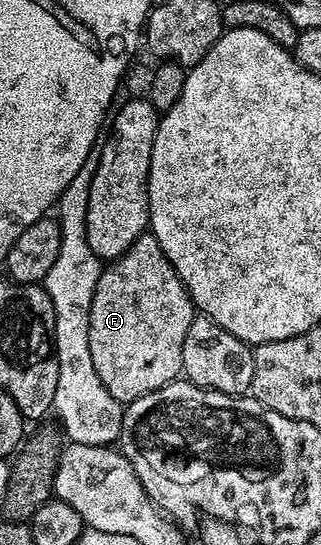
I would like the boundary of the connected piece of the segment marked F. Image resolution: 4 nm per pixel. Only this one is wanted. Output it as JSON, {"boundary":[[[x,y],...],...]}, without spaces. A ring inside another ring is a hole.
{"boundary":[[[150,233],[140,235],[138,241],[134,241],[134,245],[126,249],[126,253],[111,260],[100,272],[100,280],[94,289],[94,301],[90,305],[90,357],[94,360],[94,373],[102,377],[102,385],[110,389],[110,397],[114,397],[122,405],[127,405],[138,397],[146,397],[146,393],[154,393],[154,389],[164,387],[177,378],[182,371],[182,341],[186,341],[186,329],[190,329],[190,321],[195,319],[197,314],[196,308],[192,305],[192,298],[188,296],[188,291],[178,277],[174,265],[170,265],[166,253],[162,253],[162,245],[158,245],[158,241]]]}

